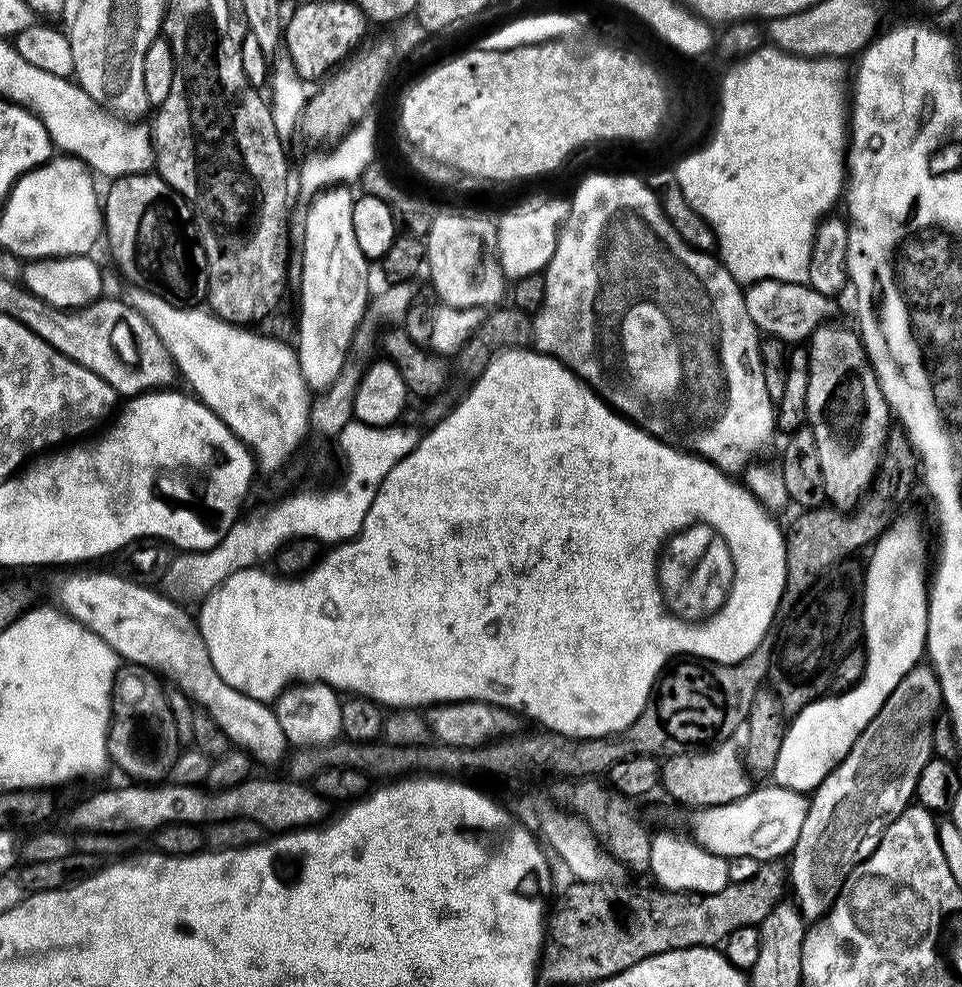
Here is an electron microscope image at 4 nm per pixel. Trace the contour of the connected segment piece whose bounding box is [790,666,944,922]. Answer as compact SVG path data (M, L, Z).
M912 668L894 686L843 762L811 793L802 832L790 853L790 888L796 891L794 903L805 921L815 922L828 913L841 896L846 878L874 854L884 831L913 803L918 774L934 759L932 732L943 702L934 669Z

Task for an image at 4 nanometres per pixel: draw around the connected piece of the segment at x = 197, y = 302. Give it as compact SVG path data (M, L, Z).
M118 176L102 200L102 228L108 248L129 285L158 294L167 304L200 306L208 299L206 254L196 237L192 207L160 176Z

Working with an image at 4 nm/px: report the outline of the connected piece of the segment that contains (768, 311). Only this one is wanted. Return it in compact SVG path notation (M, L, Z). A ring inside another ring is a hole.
M760 280L749 285L744 292L744 301L747 313L756 328L785 344L802 344L811 339L816 329L831 317L829 315L833 304L829 297L815 291L807 283L784 283L781 280Z

